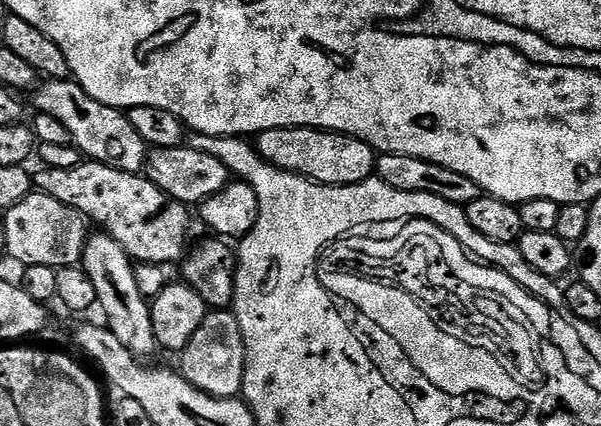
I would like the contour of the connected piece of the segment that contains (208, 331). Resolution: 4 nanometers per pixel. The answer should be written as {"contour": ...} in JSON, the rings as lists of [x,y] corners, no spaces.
{"contour":[[[218,308],[207,313],[204,324],[196,328],[196,336],[180,351],[182,366],[180,373],[206,394],[217,398],[237,398],[242,392],[244,368],[246,367],[246,349],[240,332],[240,324],[229,309]]]}

